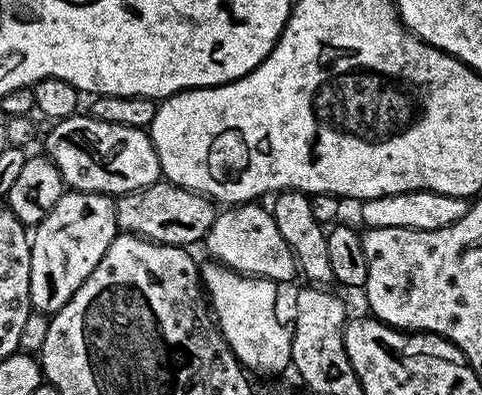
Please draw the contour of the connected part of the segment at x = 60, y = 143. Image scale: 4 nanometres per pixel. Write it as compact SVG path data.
M88 114L71 115L52 127L45 136L44 155L59 170L61 181L74 192L102 192L118 198L149 187L162 177L158 154L146 129L103 122Z

